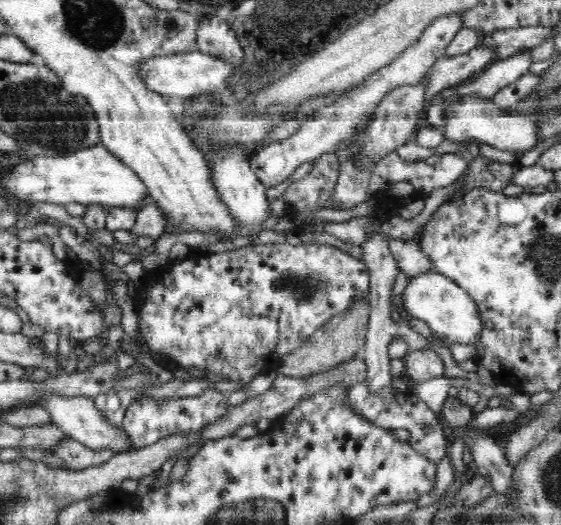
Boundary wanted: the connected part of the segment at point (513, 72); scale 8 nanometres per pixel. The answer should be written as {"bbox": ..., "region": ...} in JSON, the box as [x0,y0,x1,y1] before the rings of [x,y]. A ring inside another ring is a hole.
{"bbox":[455,50,533,99],"region":[[[530,50],[513,54],[510,58],[498,60],[483,71],[474,81],[461,83],[455,87],[455,97],[483,97],[491,99],[504,87],[512,85],[524,76],[533,65]]]}

